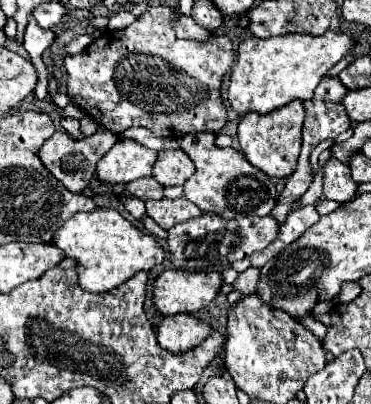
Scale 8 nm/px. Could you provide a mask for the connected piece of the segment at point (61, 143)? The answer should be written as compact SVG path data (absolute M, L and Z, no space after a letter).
M100 126L98 130L89 136L89 138L81 138L81 140L75 140L71 136L67 136L65 132L55 132L45 144L43 148L39 150L39 158L43 160L45 168L59 180L63 182L65 188L69 188L71 192L79 194L83 192L87 186L89 186L89 180L93 178L95 174L95 166L97 162L109 152L109 148L119 140L117 134L109 132L108 129Z

